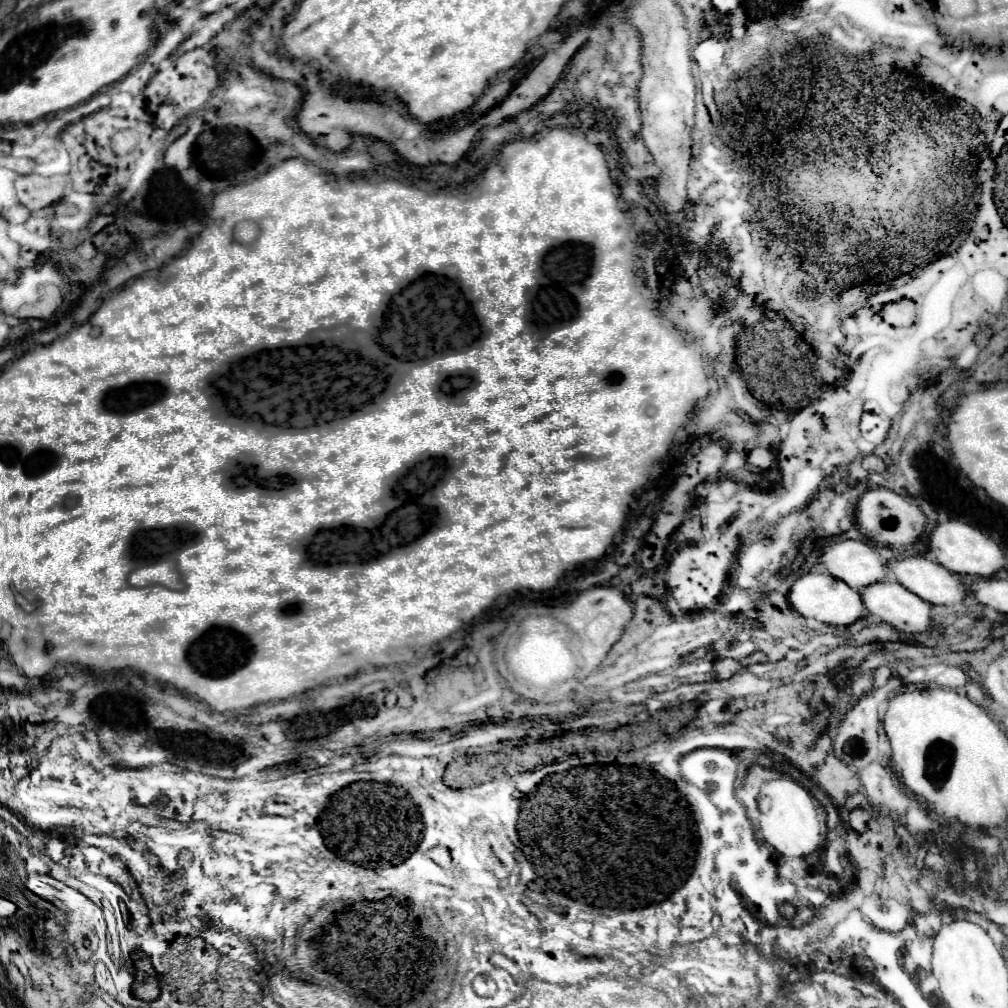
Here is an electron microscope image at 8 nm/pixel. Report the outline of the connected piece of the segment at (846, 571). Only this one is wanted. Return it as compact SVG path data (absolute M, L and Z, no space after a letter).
M842 540L822 550L820 562L828 574L844 580L854 590L862 590L876 582L888 580L888 566L880 554L858 540Z

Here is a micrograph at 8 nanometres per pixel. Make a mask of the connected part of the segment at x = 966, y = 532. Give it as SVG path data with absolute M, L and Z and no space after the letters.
M948 520L936 526L936 530L930 536L930 556L936 562L940 562L944 568L972 578L990 578L1006 566L1004 550L992 538L988 538L980 528L960 520Z

